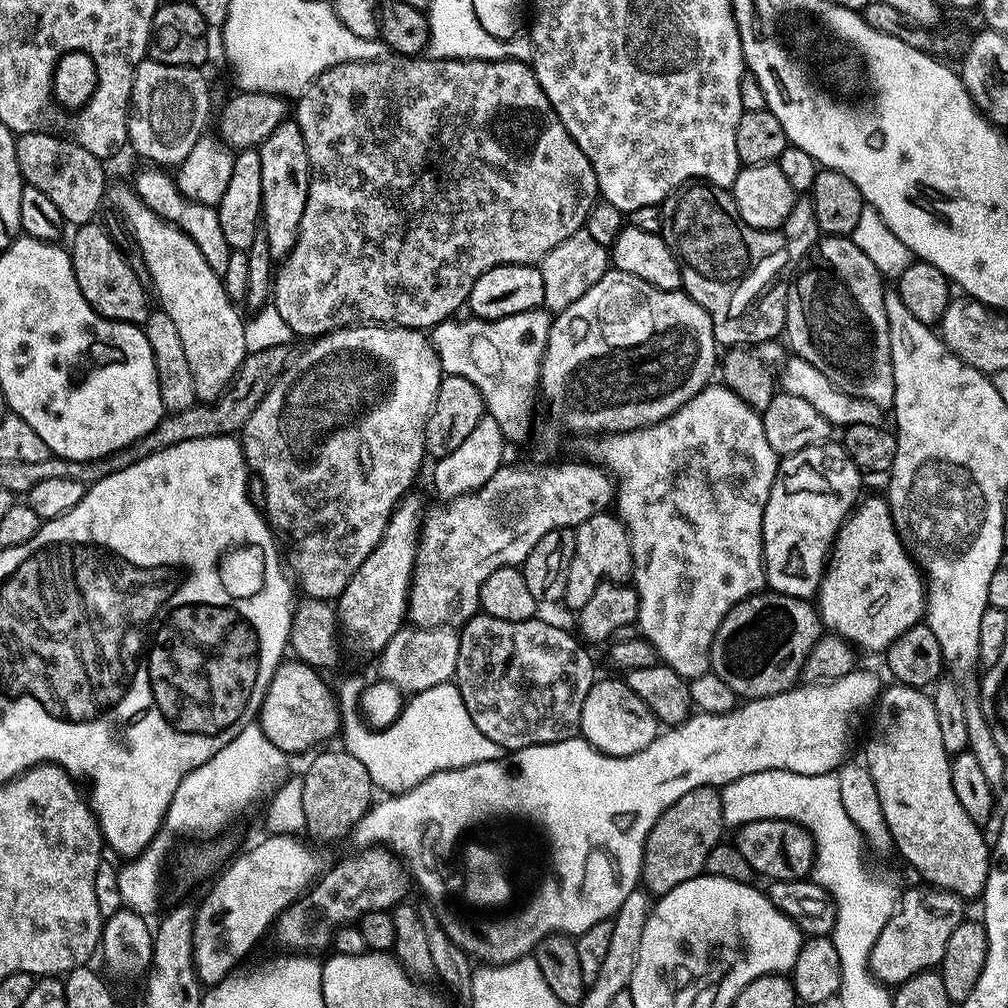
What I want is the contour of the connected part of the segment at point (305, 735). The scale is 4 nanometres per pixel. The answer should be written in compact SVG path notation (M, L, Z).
M288 658L280 663L270 686L266 690L264 701L260 707L258 723L262 734L266 734L266 738L270 738L270 742L274 742L274 746L278 746L278 750L282 750L285 754L308 751L311 753L324 746L319 746L319 744L324 744L327 740L336 740L341 731L337 697L334 695L333 689L332 692L328 689L327 682L320 676L323 675L317 669L311 668L310 665L304 664L297 658Z

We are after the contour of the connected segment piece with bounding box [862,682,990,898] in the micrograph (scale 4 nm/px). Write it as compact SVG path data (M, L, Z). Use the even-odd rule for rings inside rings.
M889 683L881 691L875 705L874 713L876 717L872 720L872 733L868 736L868 741L864 744L864 757L862 763L864 767L870 770L870 778L874 778L874 790L878 790L878 802L882 802L882 814L886 818L886 826L892 835L892 843L895 851L900 851L900 856L921 876L921 881L927 882L929 885L937 888L945 888L947 892L952 892L955 896L961 898L969 898L968 896L983 897L984 887L986 886L986 878L988 877L988 869L990 867L990 844L984 841L984 836L980 833L981 825L970 818L970 814L966 814L966 810L962 810L962 802L958 802L958 798L954 794L954 782L952 781L952 761L950 754L946 750L946 746L942 746L942 734L938 730L938 714L934 714L934 702L931 695L927 691L919 688L911 688L905 684Z

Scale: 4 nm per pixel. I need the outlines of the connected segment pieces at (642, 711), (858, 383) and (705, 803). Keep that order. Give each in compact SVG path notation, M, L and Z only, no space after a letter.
M600 678L592 685L590 694L586 694L586 702L582 702L579 735L607 756L629 756L646 750L646 746L656 740L658 721L646 702L642 702L623 679Z
M825 235L817 240L816 247L812 249L803 267L795 273L787 289L788 307L784 310L784 332L788 336L787 347L820 370L838 390L888 410L891 409L894 398L894 366L890 330L884 309L885 291L885 278L851 238Z
M707 784L682 794L678 802L671 804L654 822L654 830L644 840L644 857L640 867L643 887L653 897L665 896L674 886L690 882L690 878L701 875L706 866L706 854L721 843L720 836L726 831L723 818L721 789Z

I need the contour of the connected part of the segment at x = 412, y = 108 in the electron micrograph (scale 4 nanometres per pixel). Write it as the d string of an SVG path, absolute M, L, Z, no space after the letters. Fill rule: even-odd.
M389 54L385 56L383 60L359 60L358 62L350 62L349 64L339 64L330 70L326 70L305 92L300 93L294 104L294 119L297 126L302 130L302 138L306 142L306 154L308 155L308 197L306 198L306 210L302 214L302 226L298 230L298 238L294 242L292 249L288 251L288 255L279 261L278 267L275 269L270 300L278 310L278 314L282 314L282 319L286 321L286 326L290 326L290 330L297 337L308 336L307 338L319 338L325 336L328 332L336 331L337 328L346 328L355 325L357 322L371 322L385 326L395 326L397 328L431 330L444 320L455 317L457 313L459 313L456 311L458 311L459 308L463 309L465 305L467 305L472 283L486 270L497 268L503 264L539 265L540 261L544 259L544 255L550 250L554 250L554 246L558 246L563 240L570 238L575 232L583 229L586 218L592 209L592 205L597 203L598 200L596 175L592 169L590 158L586 158L586 154L582 154L578 142L574 142L574 138L570 138L570 134L561 124L552 125L546 130L546 122L560 122L560 119L554 110L554 106L550 102L550 98L546 98L546 94L538 82L538 78L532 70L531 63L522 60L438 60L435 58L409 58L407 56ZM458 112L460 112L460 114L468 112L470 118L474 120L474 132L476 132L476 136L474 136L474 140L472 140L472 148L470 148L470 150L490 150L492 174L488 174L486 170L478 170L478 176L476 176L476 172L472 172L472 168L470 168L472 154L466 154L466 156L460 156L462 162L454 162L454 172L456 172L456 174L448 174L448 178L436 180L436 190L414 190L412 184L408 182L408 180L412 178L412 164L414 164L412 160L424 160L424 158L426 158L426 154L428 154L428 150L430 150L430 144L432 144L432 138L426 138L426 136L434 136L434 134L440 130L440 126L448 124L450 120L456 120L456 118L458 118ZM534 142L540 142L540 147L534 148Z

